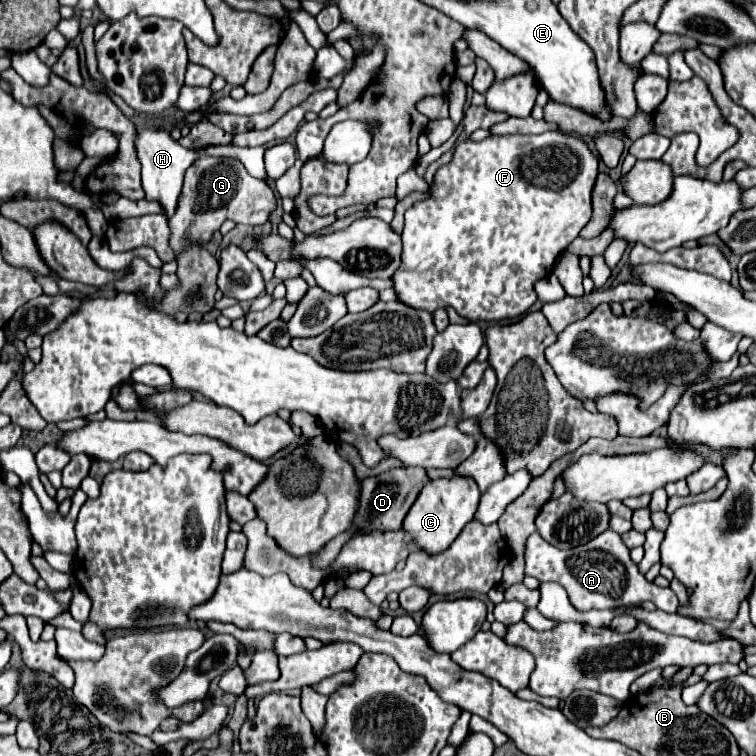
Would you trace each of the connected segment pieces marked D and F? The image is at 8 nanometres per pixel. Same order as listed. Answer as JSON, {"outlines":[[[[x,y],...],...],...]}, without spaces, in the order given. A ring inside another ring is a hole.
{"outlines":[[[[390,468],[388,472],[362,480],[360,508],[354,516],[352,530],[360,530],[364,534],[374,530],[400,530],[404,516],[428,480],[430,478],[424,468]]],[[[544,132],[538,136],[490,136],[482,142],[464,140],[454,148],[452,160],[442,166],[434,174],[434,182],[430,186],[430,198],[416,202],[410,206],[404,214],[404,232],[402,232],[402,264],[392,276],[392,288],[398,296],[398,300],[410,308],[434,312],[438,308],[452,306],[460,316],[472,320],[472,322],[498,322],[506,318],[516,318],[524,314],[538,298],[534,292],[534,284],[546,276],[552,274],[554,264],[558,256],[574,242],[574,238],[580,234],[580,230],[586,226],[586,222],[592,218],[592,188],[598,176],[598,158],[590,152],[586,142],[582,142],[576,136],[568,136],[564,132]]]]}

